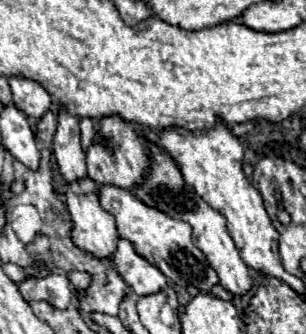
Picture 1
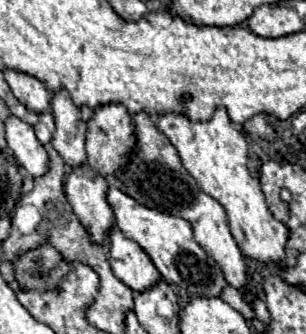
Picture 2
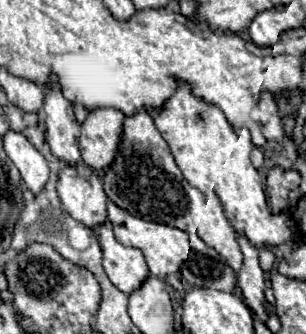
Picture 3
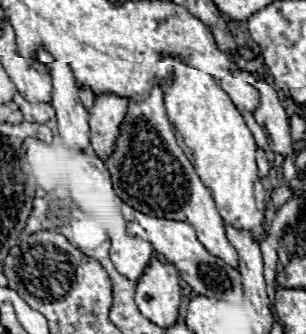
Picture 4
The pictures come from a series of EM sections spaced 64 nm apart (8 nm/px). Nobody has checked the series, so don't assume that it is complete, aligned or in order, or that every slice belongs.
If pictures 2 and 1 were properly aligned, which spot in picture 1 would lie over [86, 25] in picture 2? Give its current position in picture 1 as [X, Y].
[91, 26]

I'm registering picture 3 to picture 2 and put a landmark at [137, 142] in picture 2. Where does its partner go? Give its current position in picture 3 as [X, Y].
[135, 152]

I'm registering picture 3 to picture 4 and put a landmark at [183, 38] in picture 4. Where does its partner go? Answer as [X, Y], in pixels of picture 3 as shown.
[184, 48]

